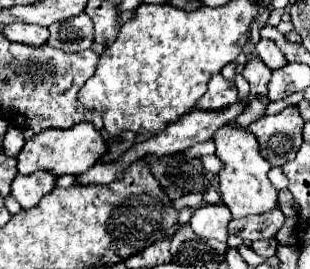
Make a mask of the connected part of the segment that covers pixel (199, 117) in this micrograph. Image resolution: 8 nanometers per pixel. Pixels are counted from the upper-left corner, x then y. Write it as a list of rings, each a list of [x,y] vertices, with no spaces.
[[[238,101],[238,103],[234,103],[234,105],[230,105],[230,107],[226,107],[226,109],[218,109],[218,111],[202,111],[202,109],[192,109],[190,113],[186,113],[186,115],[182,115],[178,121],[174,121],[174,123],[170,123],[162,133],[156,133],[154,137],[150,137],[148,141],[144,141],[144,143],[136,143],[120,161],[122,163],[132,163],[134,161],[134,151],[138,153],[138,155],[146,155],[146,153],[154,153],[154,155],[176,155],[176,153],[180,153],[180,151],[184,151],[184,149],[190,149],[192,145],[198,145],[198,143],[204,143],[204,141],[210,141],[212,137],[214,137],[214,133],[222,127],[222,125],[228,125],[228,123],[232,123],[244,109],[246,109],[246,101]]]

